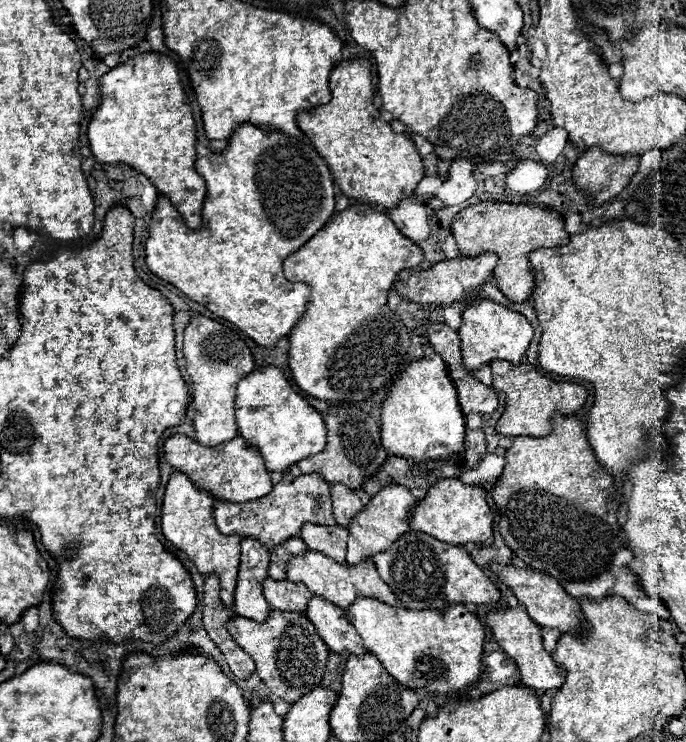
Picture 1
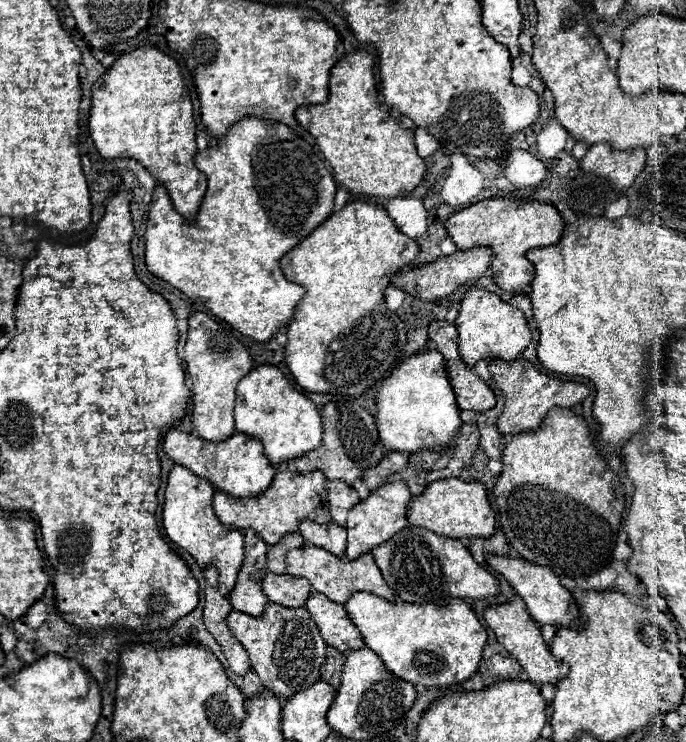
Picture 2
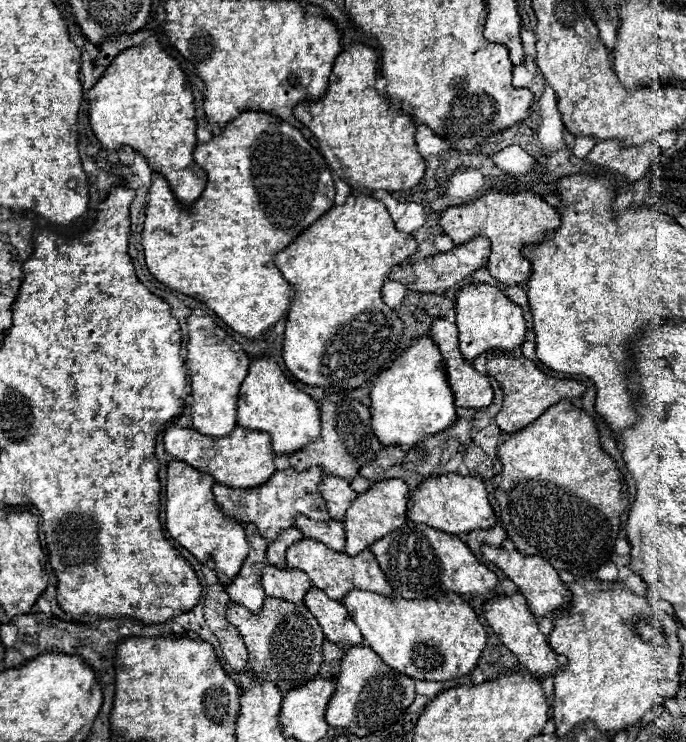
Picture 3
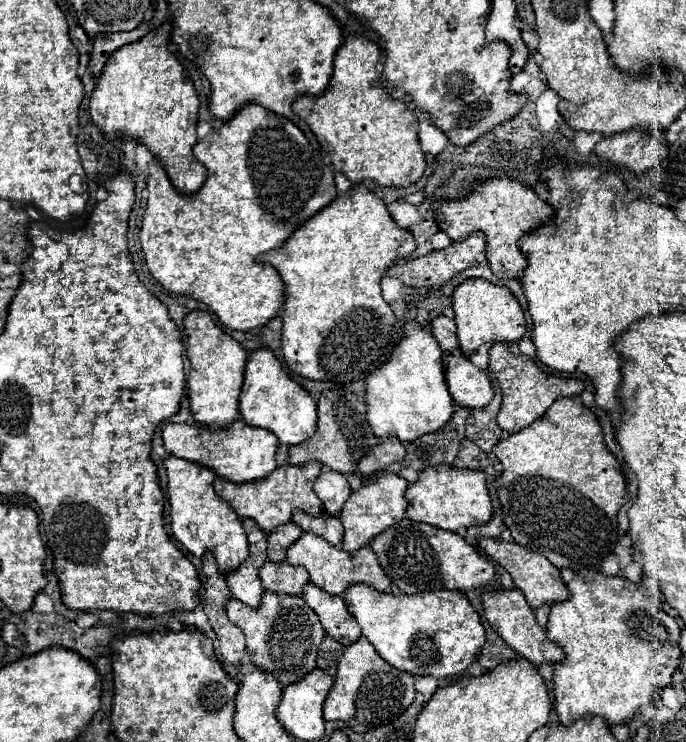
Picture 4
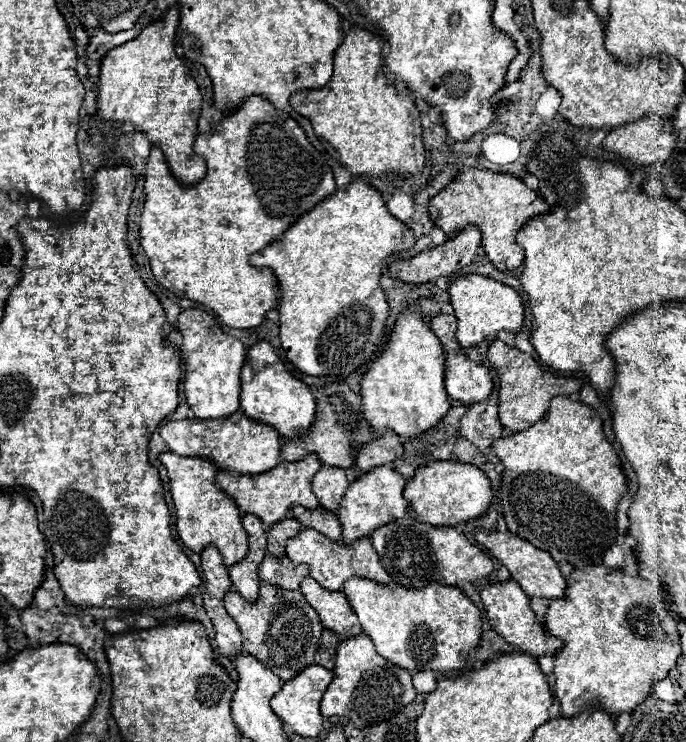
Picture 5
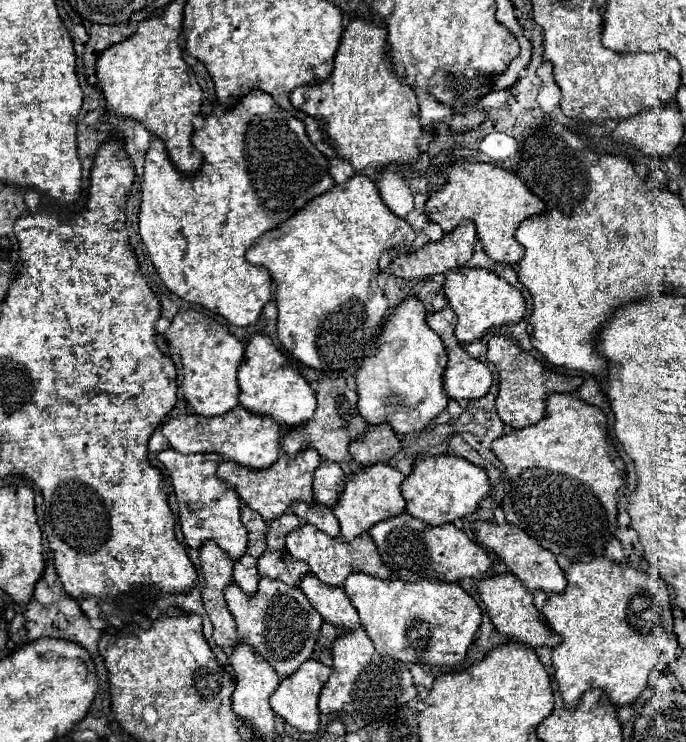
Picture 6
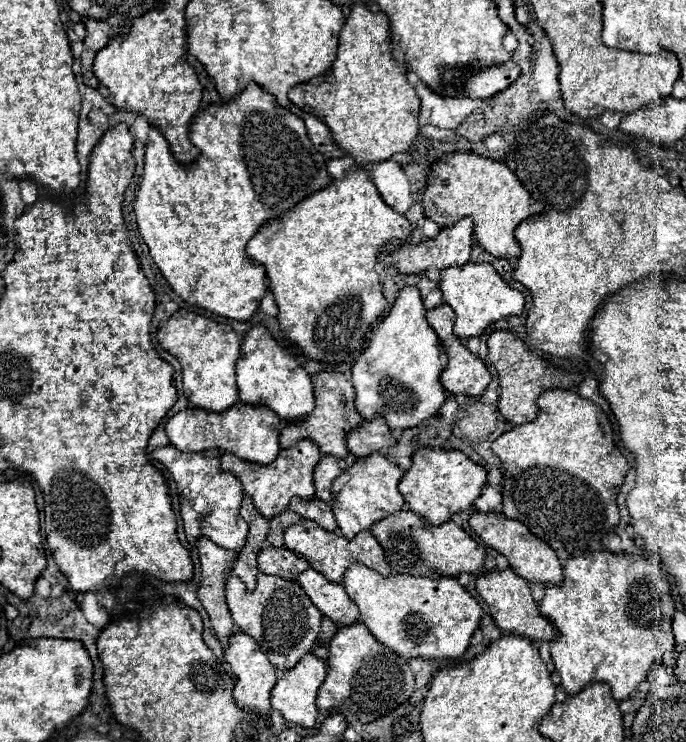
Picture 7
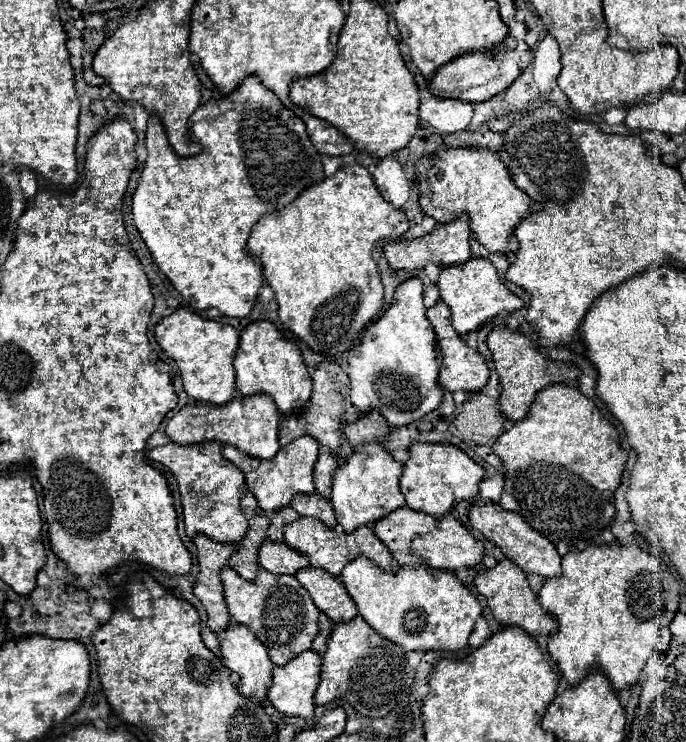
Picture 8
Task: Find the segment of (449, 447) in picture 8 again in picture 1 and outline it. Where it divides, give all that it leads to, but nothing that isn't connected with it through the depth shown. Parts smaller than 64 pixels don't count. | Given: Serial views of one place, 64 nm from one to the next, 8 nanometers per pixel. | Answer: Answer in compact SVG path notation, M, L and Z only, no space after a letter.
M446 478L436 482L424 500L416 502L410 514L410 528L416 532L426 532L448 544L492 544L492 528L494 528L494 512L486 502L486 490L480 486L464 484L456 478Z

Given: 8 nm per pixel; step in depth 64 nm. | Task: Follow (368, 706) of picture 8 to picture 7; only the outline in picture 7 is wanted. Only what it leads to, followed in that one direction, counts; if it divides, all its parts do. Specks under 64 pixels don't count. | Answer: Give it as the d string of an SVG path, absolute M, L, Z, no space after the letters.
M354 622L348 628L340 628L328 646L328 678L322 682L316 698L318 708L348 708L358 714L358 720L374 722L400 704L404 704L414 692L414 674L406 664L406 658L384 650L376 638L366 630L362 622Z

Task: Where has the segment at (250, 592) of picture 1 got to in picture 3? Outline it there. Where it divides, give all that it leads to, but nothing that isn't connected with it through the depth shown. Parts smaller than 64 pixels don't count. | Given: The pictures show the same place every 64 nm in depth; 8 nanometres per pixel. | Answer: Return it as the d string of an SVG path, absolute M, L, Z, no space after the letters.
M244 524L248 544L250 544L250 554L246 562L242 564L240 572L234 576L234 582L226 586L226 592L230 594L230 600L236 604L246 606L252 612L258 612L262 608L262 602L266 600L266 594L262 590L260 578L262 570L266 566L266 546L268 540L260 536L256 526Z

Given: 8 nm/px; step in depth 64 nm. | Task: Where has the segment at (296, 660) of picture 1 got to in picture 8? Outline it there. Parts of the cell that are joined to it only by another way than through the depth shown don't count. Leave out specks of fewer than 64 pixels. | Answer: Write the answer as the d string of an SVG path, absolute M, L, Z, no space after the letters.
M224 566L220 578L232 618L246 624L262 640L274 664L282 666L296 654L310 648L314 636L318 634L320 610L314 606L310 594L296 582L296 578L276 578L276 574L268 574L268 570L258 570L256 578L248 582L230 566Z

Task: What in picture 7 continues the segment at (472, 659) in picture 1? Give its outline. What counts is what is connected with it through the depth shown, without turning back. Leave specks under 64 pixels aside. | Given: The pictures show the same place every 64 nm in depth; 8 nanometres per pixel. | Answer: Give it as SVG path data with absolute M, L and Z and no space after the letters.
M350 566L344 572L344 588L348 596L358 604L360 608L360 620L368 626L368 630L390 650L414 658L460 658L468 644L470 636L480 624L482 618L482 606L476 602L474 596L470 596L456 578L440 578L440 576L382 576L376 574L376 570L368 566Z

